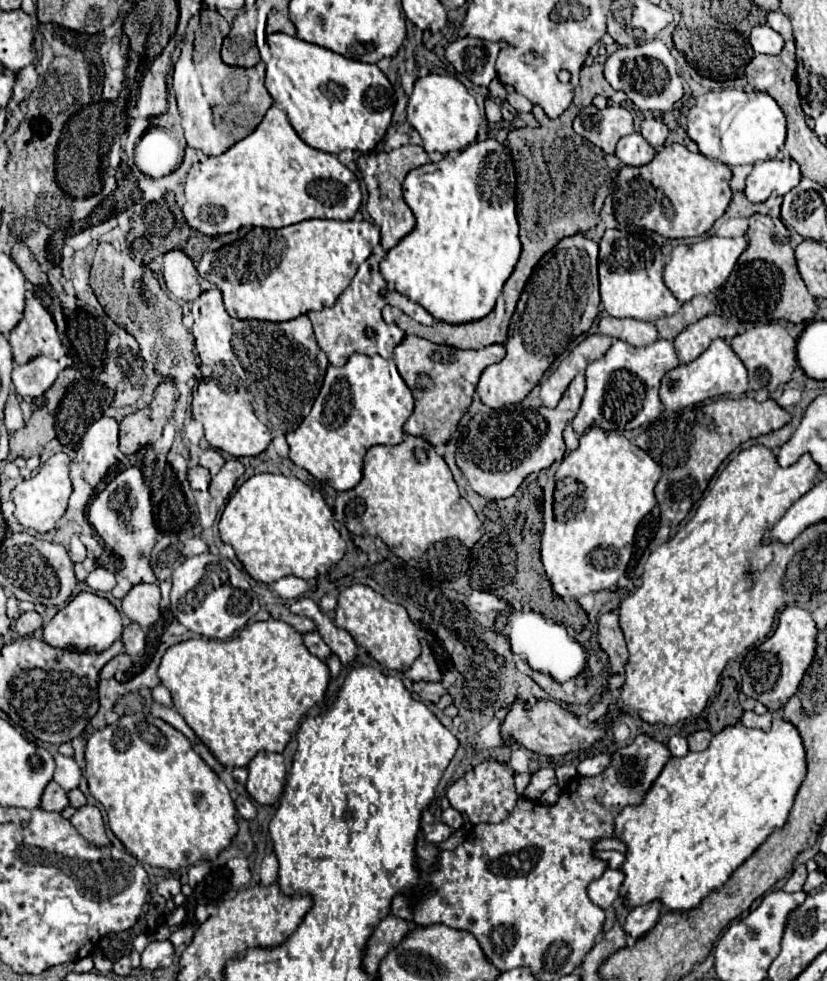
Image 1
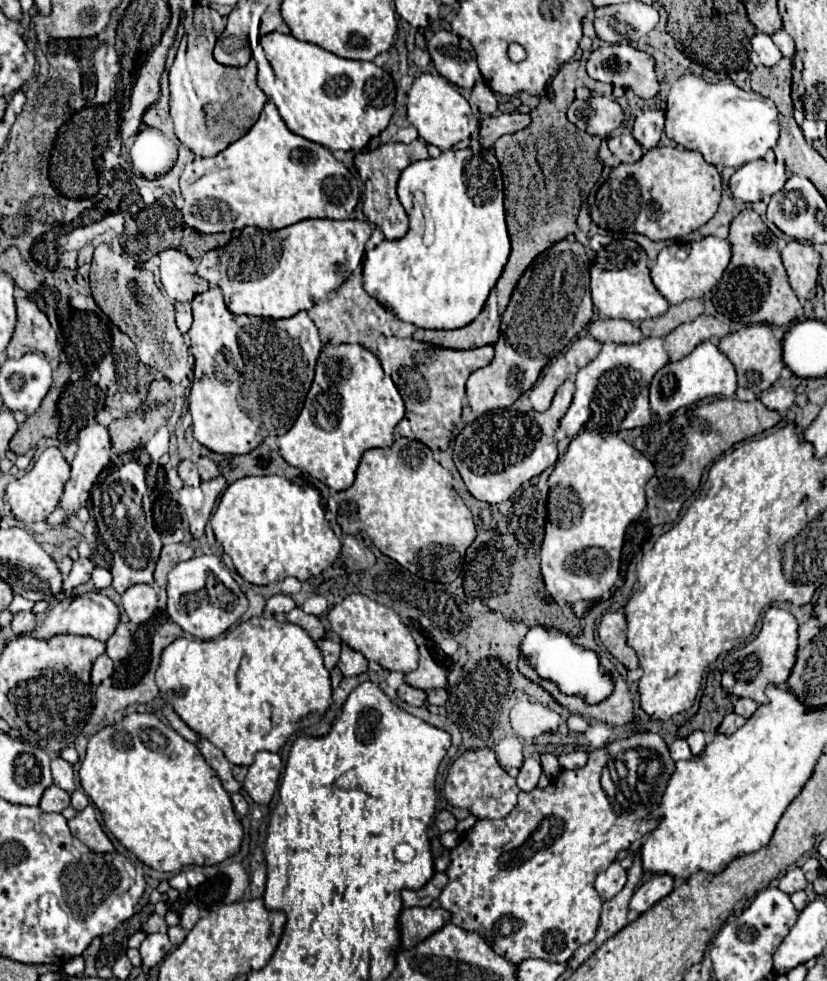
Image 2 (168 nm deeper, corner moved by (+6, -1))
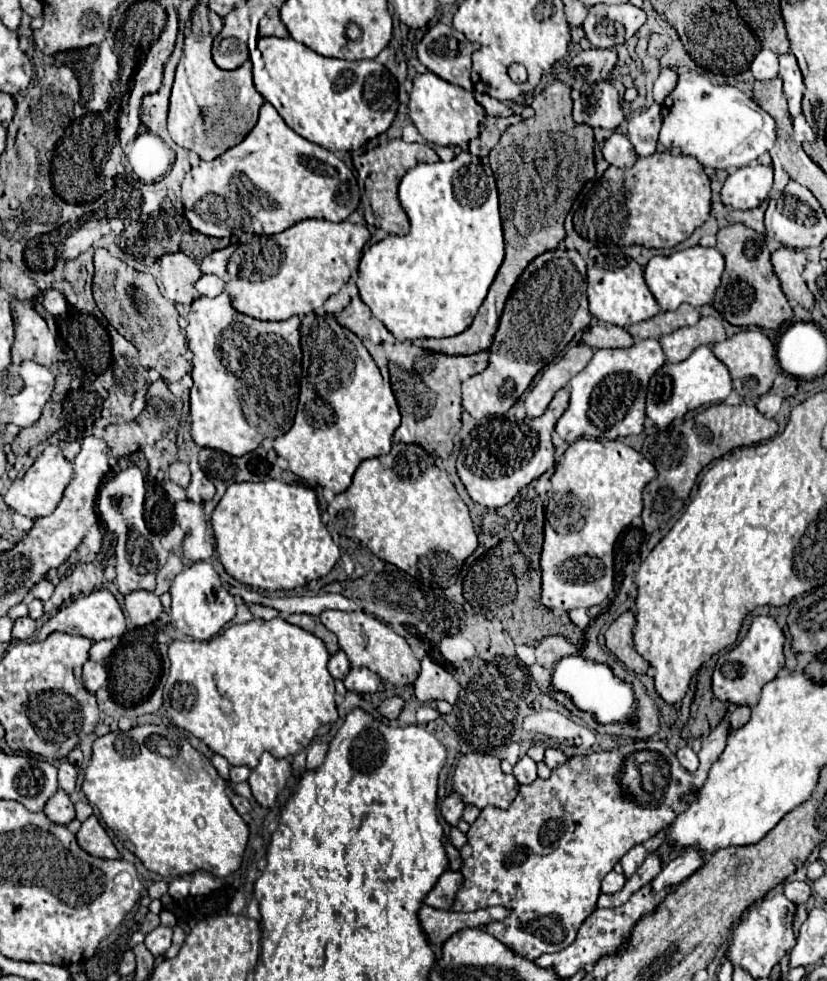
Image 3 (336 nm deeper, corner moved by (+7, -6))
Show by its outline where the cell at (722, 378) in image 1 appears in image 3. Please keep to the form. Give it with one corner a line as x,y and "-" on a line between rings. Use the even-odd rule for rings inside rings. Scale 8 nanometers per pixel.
697,347
681,363
665,363
655,371
647,389
647,417
659,427
665,429
673,419
683,417
687,411
693,411
707,403
721,403
731,393
731,375
727,367
713,355
711,347

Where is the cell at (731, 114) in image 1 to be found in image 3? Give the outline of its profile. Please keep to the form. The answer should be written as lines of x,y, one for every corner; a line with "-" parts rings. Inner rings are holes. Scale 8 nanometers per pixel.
678,68
678,76
677,87
661,105
661,145
667,149
679,149
683,155
695,157
703,167
713,169
749,165
775,145
775,121
753,99
745,97
744,90
731,87
735,86
730,82
735,75

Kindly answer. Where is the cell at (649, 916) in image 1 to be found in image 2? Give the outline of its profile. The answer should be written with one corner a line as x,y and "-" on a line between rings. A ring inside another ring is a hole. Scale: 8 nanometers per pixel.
664,876
664,878
650,878
648,882
644,882
632,896
630,900
630,910
636,912
638,916
648,912
656,902
660,902
664,896
668,896
674,890
674,882
672,878

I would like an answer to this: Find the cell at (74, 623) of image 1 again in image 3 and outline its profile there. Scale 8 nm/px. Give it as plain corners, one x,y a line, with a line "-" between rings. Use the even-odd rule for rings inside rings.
99,589
99,591
93,591
93,593
89,593
81,599
65,605
65,607
61,607
55,617
51,617
49,621
43,623
37,639
43,641
53,631
63,631
63,633
69,633
69,635
83,635
91,641
103,641
103,639
121,637
127,631
127,625
125,625
125,615
123,615
117,599
113,597
113,593
109,589

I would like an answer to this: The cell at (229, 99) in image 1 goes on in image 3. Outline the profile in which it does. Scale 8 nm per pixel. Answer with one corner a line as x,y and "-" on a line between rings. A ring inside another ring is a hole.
201,1
195,9
193,9
193,15
191,15
191,31
187,33
187,37
185,37
185,47
183,47
183,55
177,65
175,71
174,82
171,89
170,94
170,103
169,103
169,110
168,110
168,118
167,118
167,129
169,135
179,147
185,147
185,149
191,150
195,152
201,160
204,161
211,161
216,157
223,154
223,151
227,151
231,149
231,147
235,147
237,143
241,143
243,139
245,139
245,135
255,127
255,123
257,123
257,115
259,115
259,109
261,109
261,105
263,105
263,95
255,89
255,85
253,85
253,77
251,77
251,61
245,61
239,69
235,69
235,71
223,71
223,69
219,69
215,63
213,63
213,59
211,59
211,50
213,45
213,37
211,34
214,34
211,31
212,27
212,20
213,18
218,18
218,21
223,21
223,19
216,14
215,12
210,12
209,7
205,1

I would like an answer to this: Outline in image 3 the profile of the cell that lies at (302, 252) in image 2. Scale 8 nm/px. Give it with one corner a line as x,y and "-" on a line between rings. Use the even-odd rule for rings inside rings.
305,219
277,235
243,233
237,245
229,245
207,255
201,261
201,273
219,275
225,281
225,293
229,293
233,307
249,317
263,321
283,321
293,315
303,317
323,307
323,303
349,281
351,273
359,267
361,253
369,237
371,235
365,225
355,225
349,221
331,223
325,219

